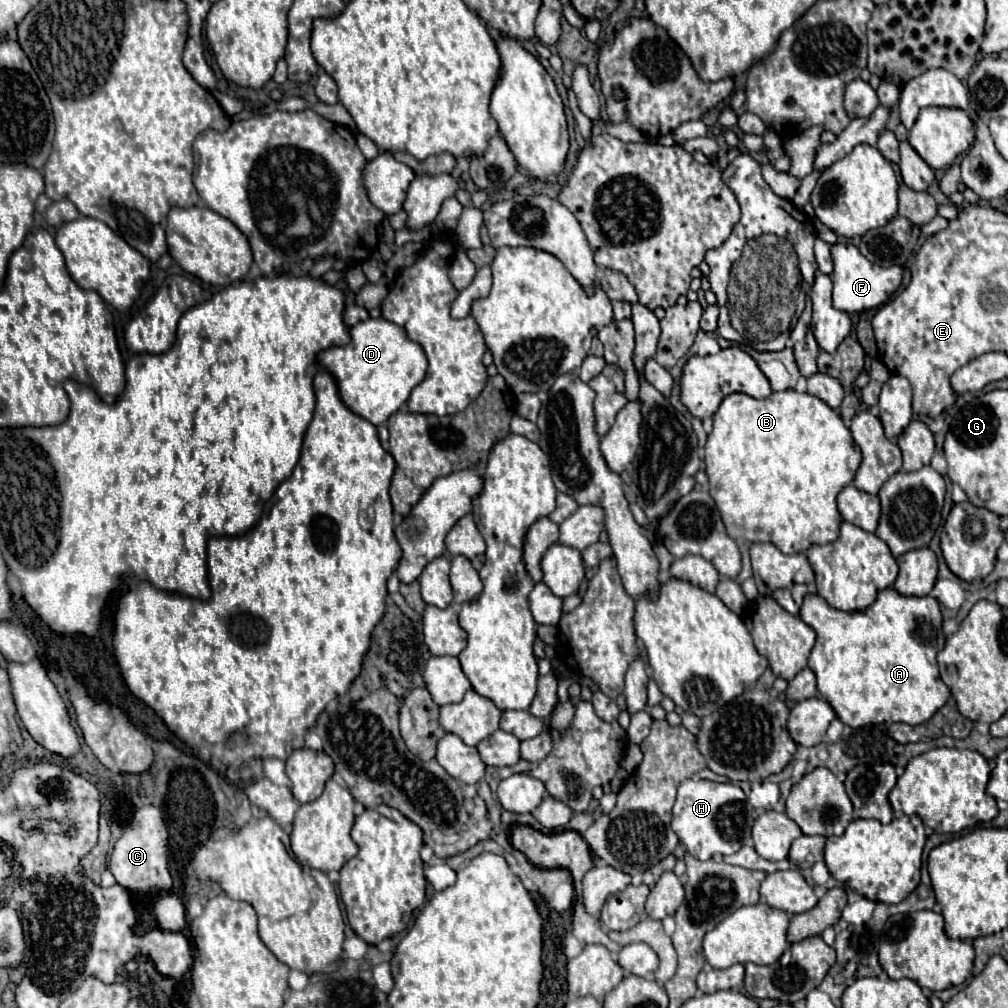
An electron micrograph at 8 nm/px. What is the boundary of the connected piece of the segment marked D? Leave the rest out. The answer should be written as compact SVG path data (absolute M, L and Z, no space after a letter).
M370 317L368 321L360 321L358 325L354 325L350 329L350 335L352 335L352 339L348 345L328 347L326 351L322 351L318 355L318 361L320 361L320 365L324 365L324 369L328 373L332 373L336 377L342 401L354 413L368 419L372 425L380 425L380 423L388 421L388 417L392 413L396 413L408 401L410 391L424 379L426 369L428 369L428 361L426 361L422 347L416 341L412 341L402 327L398 327L396 323L390 323L382 317L374 317L374 319Z

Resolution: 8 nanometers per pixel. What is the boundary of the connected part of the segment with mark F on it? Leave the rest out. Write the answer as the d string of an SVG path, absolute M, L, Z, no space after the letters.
M834 243L832 245L832 259L834 259L834 307L846 313L860 313L866 309L874 309L884 305L890 295L898 289L902 283L902 267L878 267L876 263L870 263L854 245L848 243Z

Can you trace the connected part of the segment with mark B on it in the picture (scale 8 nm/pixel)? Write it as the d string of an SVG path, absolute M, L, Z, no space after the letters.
M786 389L786 391L780 391L780 393L772 393L770 397L766 399L754 399L750 395L744 395L744 393L732 393L728 395L722 403L720 403L720 409L714 413L714 429L712 433L708 435L708 441L706 441L706 457L704 457L704 463L706 463L706 475L708 475L708 481L710 481L710 495L712 499L718 503L718 511L722 515L722 521L726 525L726 531L732 539L748 539L750 543L772 543L776 545L782 553L804 553L810 545L826 545L826 543L832 543L838 539L840 535L840 523L842 523L842 517L836 509L836 495L852 483L858 467L860 467L860 461L862 461L862 453L858 449L858 445L854 443L848 427L842 423L840 415L830 409L824 401L820 401L818 397L810 395L810 393L798 393L794 389Z

